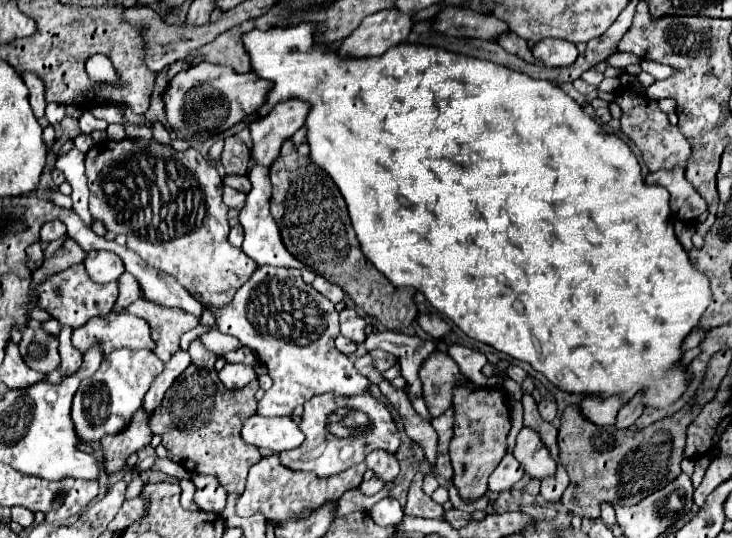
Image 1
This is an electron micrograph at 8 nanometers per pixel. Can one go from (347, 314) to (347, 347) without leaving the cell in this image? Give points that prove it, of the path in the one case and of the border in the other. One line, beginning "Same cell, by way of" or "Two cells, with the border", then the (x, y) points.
Two cells, with the border (340, 335), (343, 335), (345, 338), (350, 338), (351, 340), (353, 340), (353, 342), (356, 342), (358, 344)

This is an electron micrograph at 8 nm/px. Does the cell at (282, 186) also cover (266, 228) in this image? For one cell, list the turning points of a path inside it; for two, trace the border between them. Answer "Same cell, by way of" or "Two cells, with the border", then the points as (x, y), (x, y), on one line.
Two cells, with the border (270, 167), (270, 181), (272, 184), (271, 214), (277, 223), (286, 249), (295, 258), (298, 258), (303, 264), (307, 265)

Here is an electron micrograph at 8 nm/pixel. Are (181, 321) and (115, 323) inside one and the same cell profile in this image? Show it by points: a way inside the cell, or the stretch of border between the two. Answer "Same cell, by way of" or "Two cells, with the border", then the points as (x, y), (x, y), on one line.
Two cells, with the border (125, 312), (132, 314), (133, 316), (144, 318), (149, 323), (149, 326), (151, 327), (151, 338), (154, 342), (153, 351)

